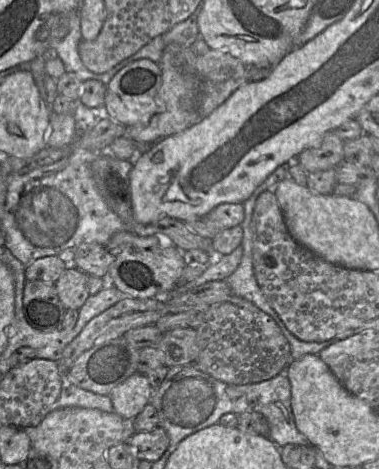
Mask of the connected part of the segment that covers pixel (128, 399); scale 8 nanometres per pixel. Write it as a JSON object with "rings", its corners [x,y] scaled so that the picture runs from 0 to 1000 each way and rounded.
{"rings":[[[356,793],[296,829],[285,842],[301,878],[322,891],[351,896],[393,859],[404,829],[383,797]]]}

